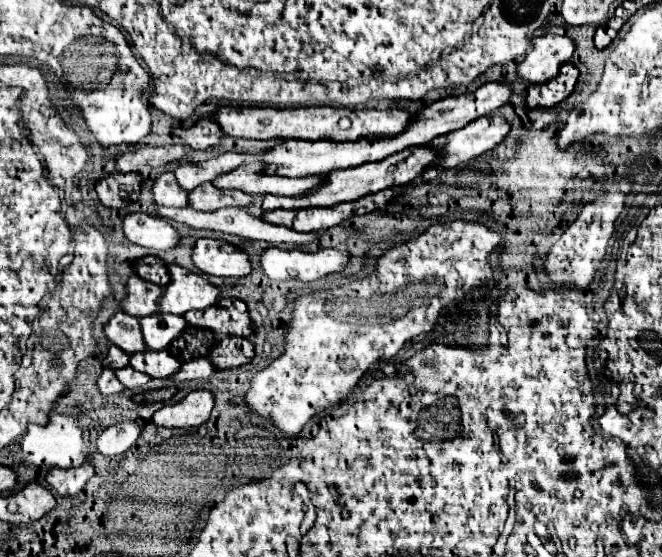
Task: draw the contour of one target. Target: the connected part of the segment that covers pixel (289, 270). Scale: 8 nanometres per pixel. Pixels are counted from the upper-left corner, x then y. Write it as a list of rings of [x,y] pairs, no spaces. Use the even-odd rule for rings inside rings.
[[[267,248],[259,254],[259,266],[271,280],[303,280],[313,282],[333,272],[341,272],[349,260],[347,250],[321,248],[317,252],[303,252],[299,248],[281,250]]]

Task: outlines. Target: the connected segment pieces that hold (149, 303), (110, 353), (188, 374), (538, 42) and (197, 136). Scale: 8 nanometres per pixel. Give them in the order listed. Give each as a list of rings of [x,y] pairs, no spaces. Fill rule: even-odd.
[[[131,276],[129,282],[125,284],[125,290],[127,290],[127,296],[119,302],[119,306],[123,312],[137,318],[143,318],[155,312],[157,310],[155,300],[159,300],[159,292],[163,292],[161,286],[147,284],[145,280],[139,280],[139,276]]]
[[[109,346],[107,350],[107,356],[103,360],[103,366],[105,368],[111,368],[111,370],[117,370],[117,368],[125,368],[129,364],[129,354],[123,352],[121,348],[117,346]]]
[[[195,358],[191,362],[185,362],[177,374],[173,374],[171,378],[173,380],[179,380],[179,382],[185,382],[185,380],[197,380],[197,378],[209,378],[211,374],[215,372],[213,364],[209,364],[207,358]]]
[[[547,34],[531,40],[527,58],[519,64],[517,76],[529,84],[543,84],[557,76],[559,68],[571,58],[575,44],[567,36]]]
[[[199,118],[193,126],[189,126],[189,128],[179,126],[173,132],[185,144],[189,144],[193,150],[205,150],[209,146],[215,146],[215,144],[219,144],[219,136],[221,136],[219,126],[209,118]]]

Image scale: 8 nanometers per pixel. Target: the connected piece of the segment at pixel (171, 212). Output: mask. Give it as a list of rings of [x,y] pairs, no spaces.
[[[155,206],[155,210],[157,210],[157,214],[161,218],[175,220],[175,222],[187,224],[191,228],[207,228],[207,230],[217,230],[217,232],[225,232],[225,234],[235,234],[235,236],[241,236],[241,238],[265,240],[265,242],[271,242],[273,246],[279,246],[279,244],[307,246],[307,244],[311,244],[315,240],[315,234],[311,234],[311,232],[309,234],[301,234],[301,232],[295,232],[295,230],[289,230],[289,228],[283,228],[283,226],[267,224],[259,216],[253,216],[247,210],[243,210],[243,208],[219,208],[219,210],[213,210],[213,212],[197,212],[193,208],[165,208],[165,206]]]

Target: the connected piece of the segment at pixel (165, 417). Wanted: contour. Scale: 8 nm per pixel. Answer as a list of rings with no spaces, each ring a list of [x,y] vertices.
[[[195,390],[181,402],[157,410],[151,418],[153,424],[165,428],[193,428],[209,420],[213,410],[213,394],[209,390]]]

